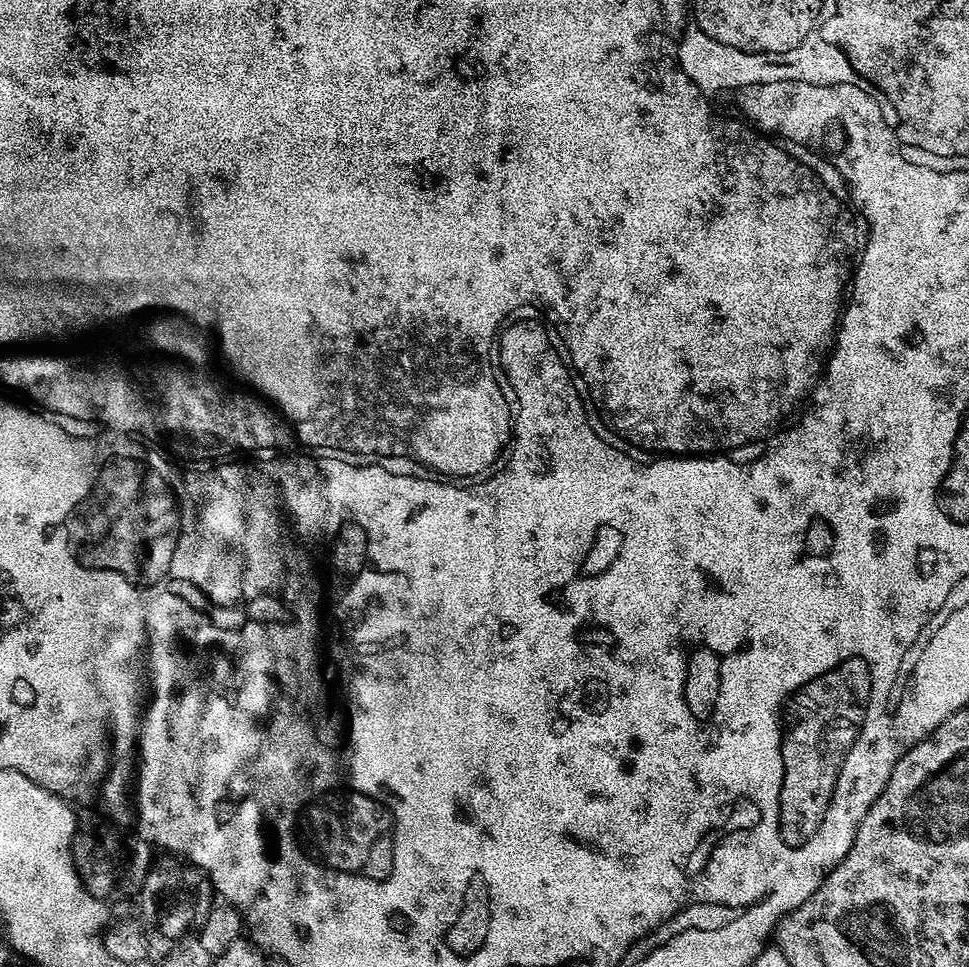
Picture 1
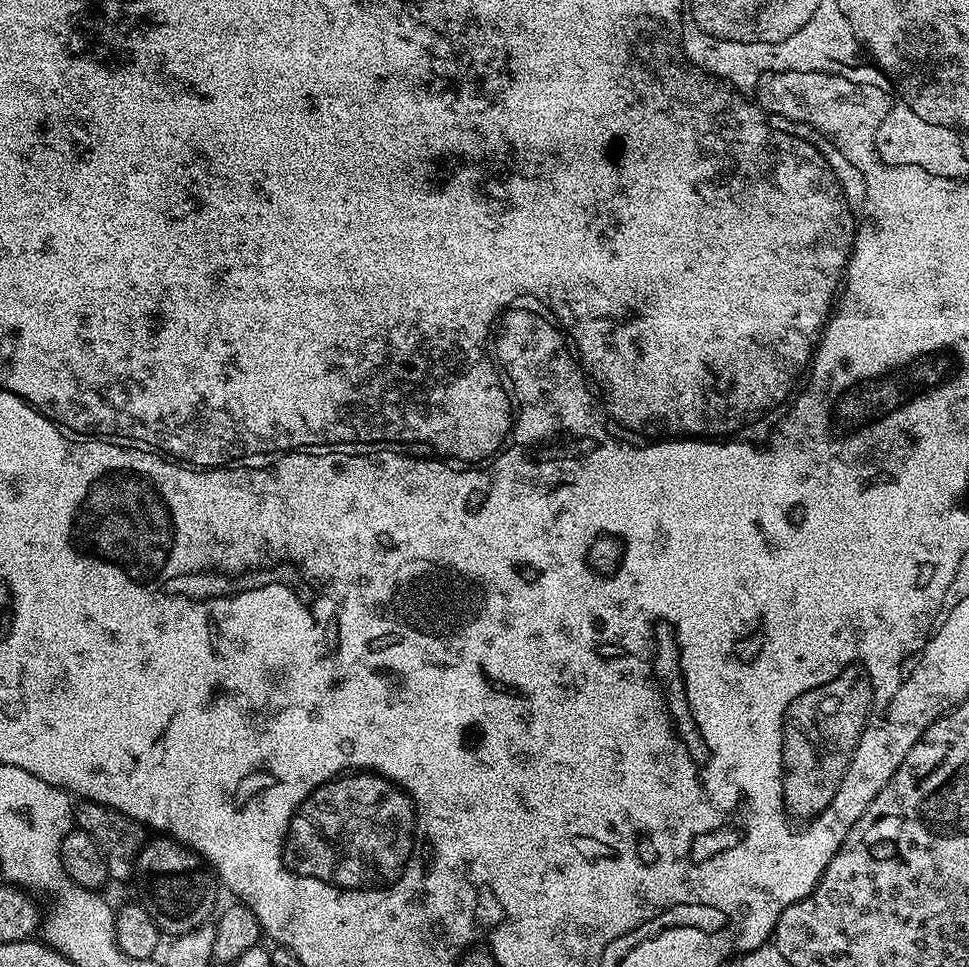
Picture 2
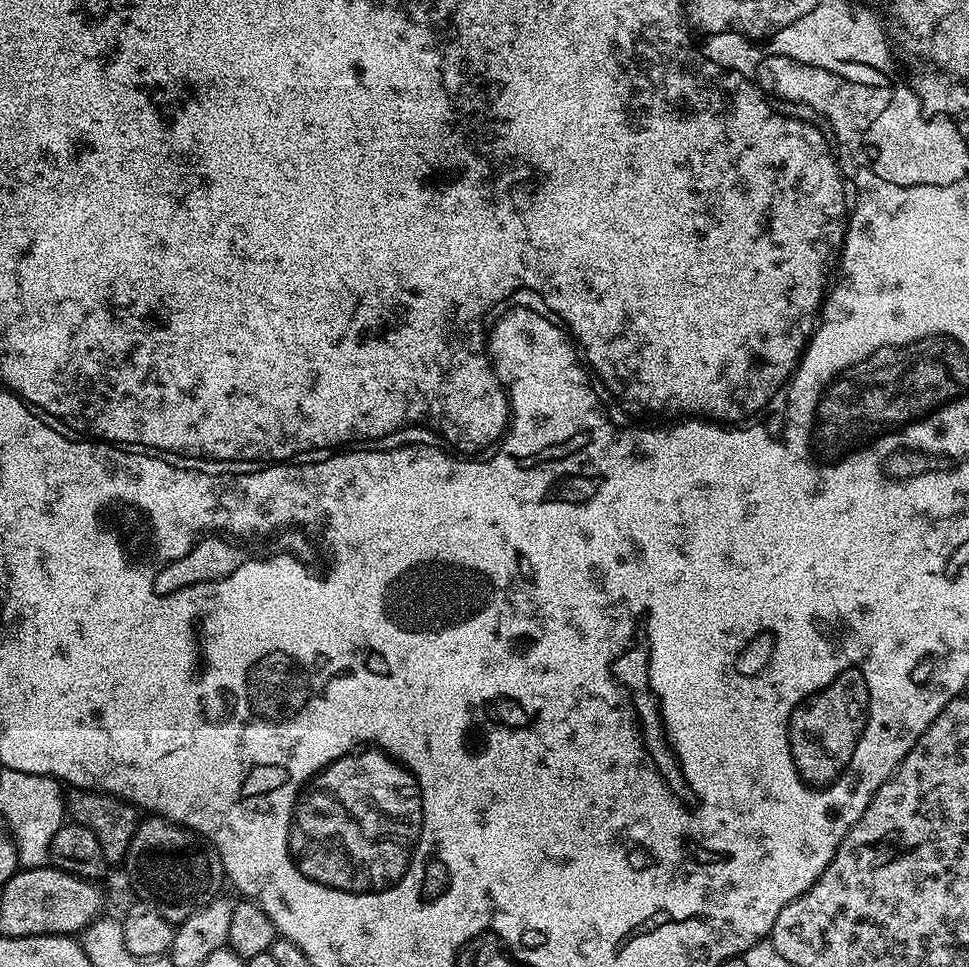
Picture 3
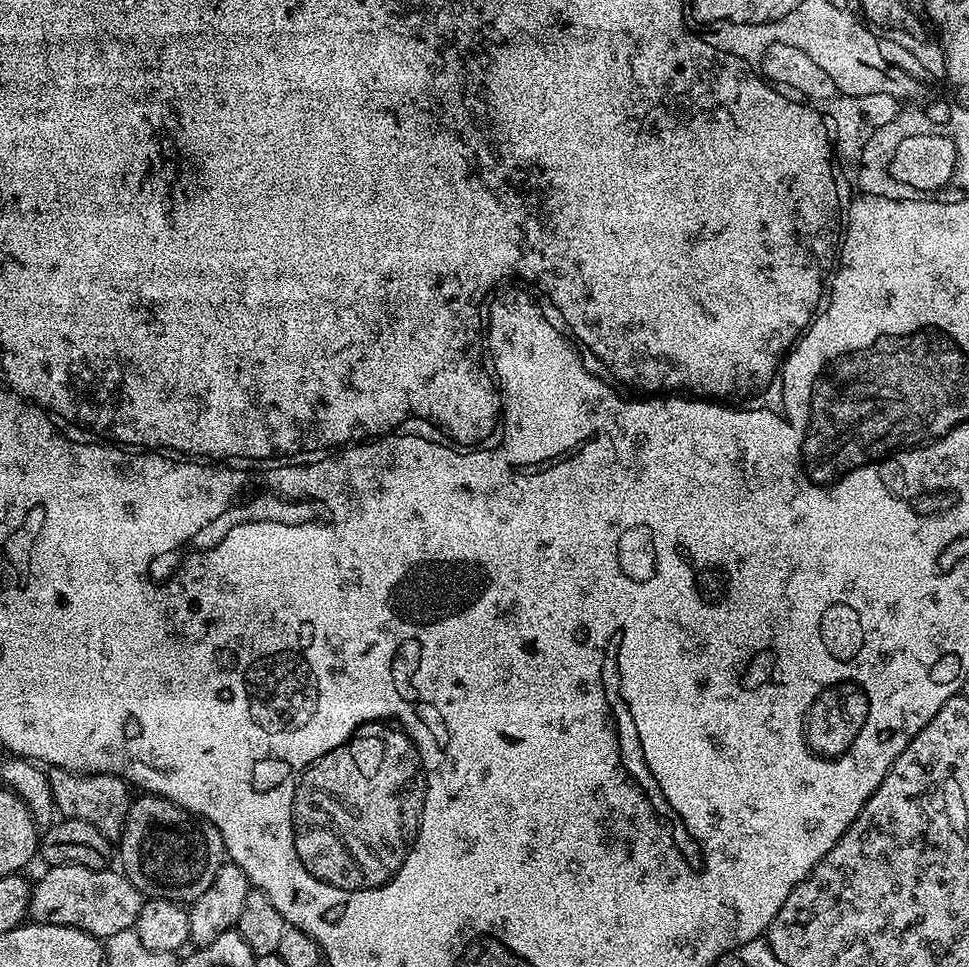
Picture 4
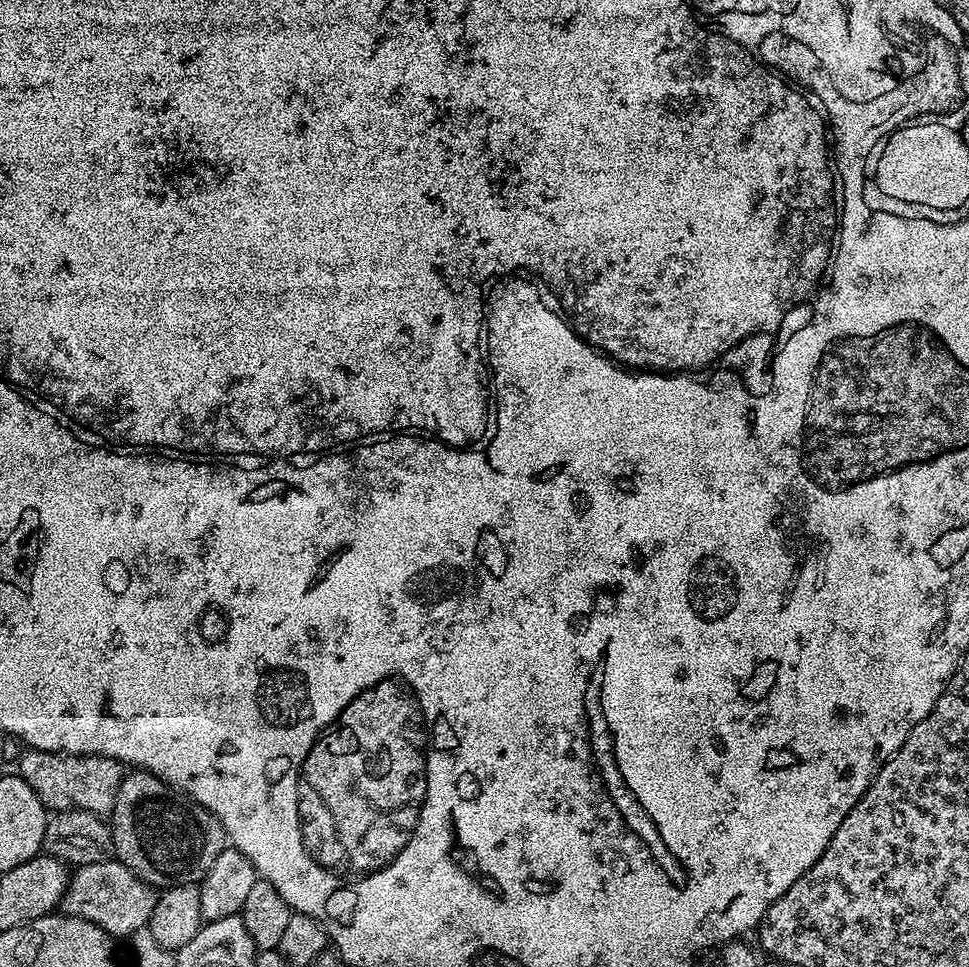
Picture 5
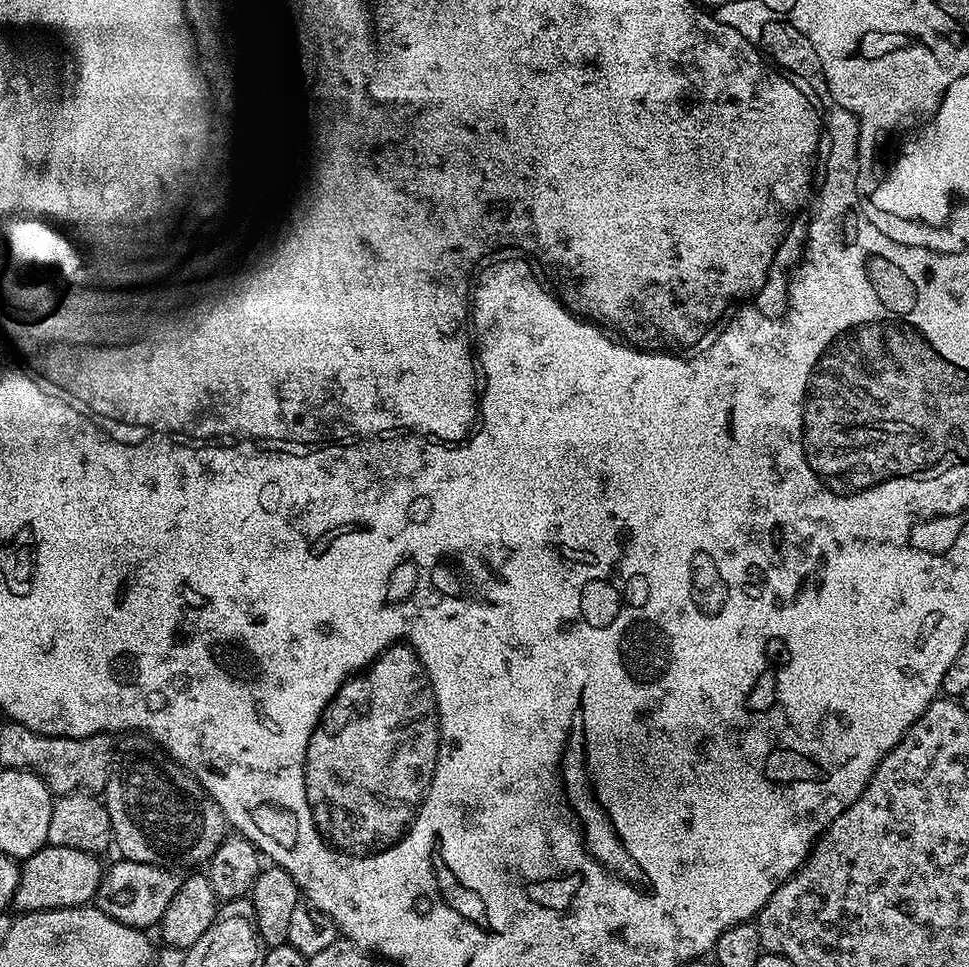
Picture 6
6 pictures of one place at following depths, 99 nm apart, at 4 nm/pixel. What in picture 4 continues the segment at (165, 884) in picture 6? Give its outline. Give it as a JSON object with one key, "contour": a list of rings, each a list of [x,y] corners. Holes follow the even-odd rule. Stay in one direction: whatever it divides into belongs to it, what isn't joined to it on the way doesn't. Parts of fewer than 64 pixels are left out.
{"contour":[[[61,864],[49,867],[47,871],[48,873],[46,873],[37,884],[33,883],[31,885],[32,897],[28,900],[28,916],[31,917],[35,923],[70,926],[71,928],[77,928],[78,930],[82,930],[86,934],[90,934],[97,938],[107,938],[114,934],[119,934],[120,931],[132,928],[133,925],[135,925],[138,914],[142,910],[146,898],[136,887],[134,887],[133,884],[130,883],[129,880],[125,878],[123,871],[115,870],[116,872],[112,872],[113,869],[111,867],[103,868],[102,870],[90,870],[86,866],[62,866]]]}

